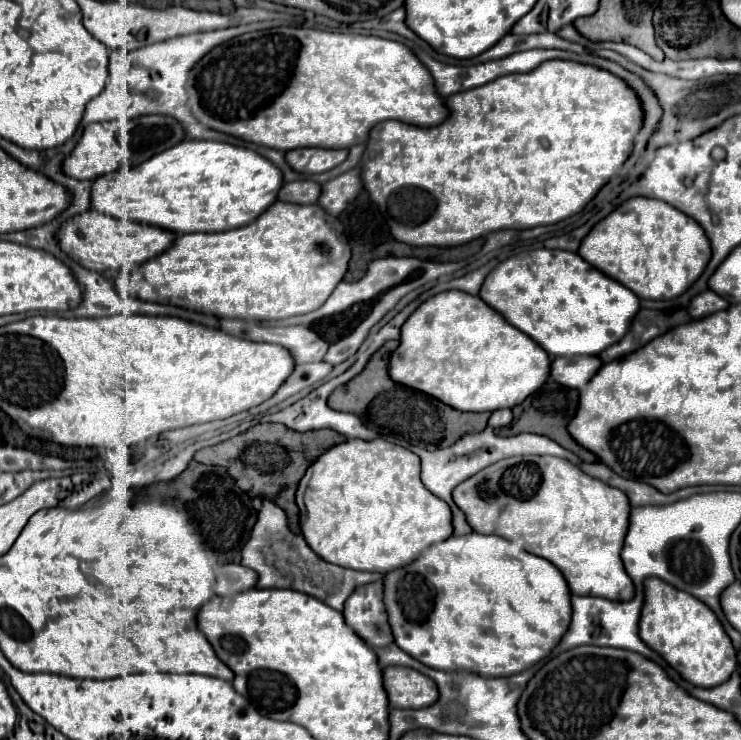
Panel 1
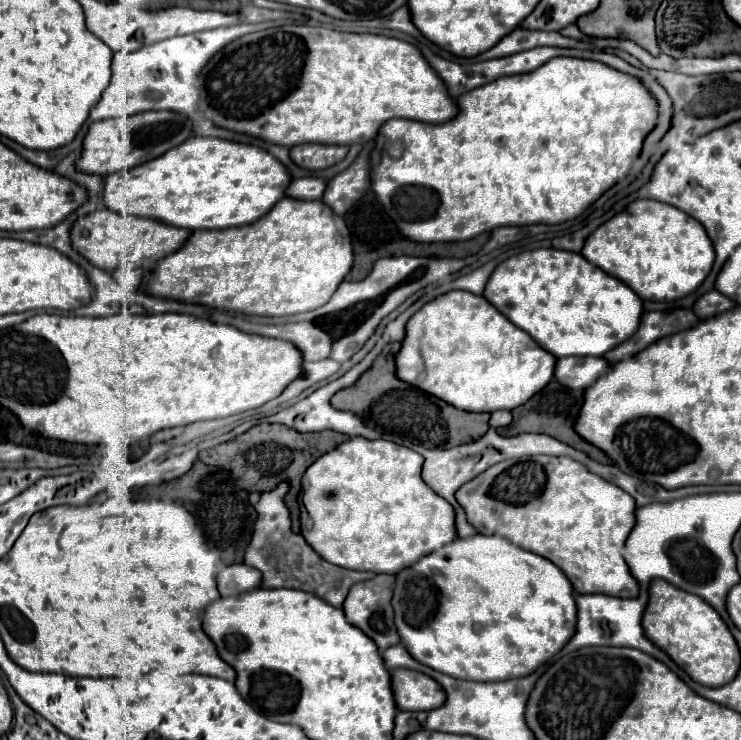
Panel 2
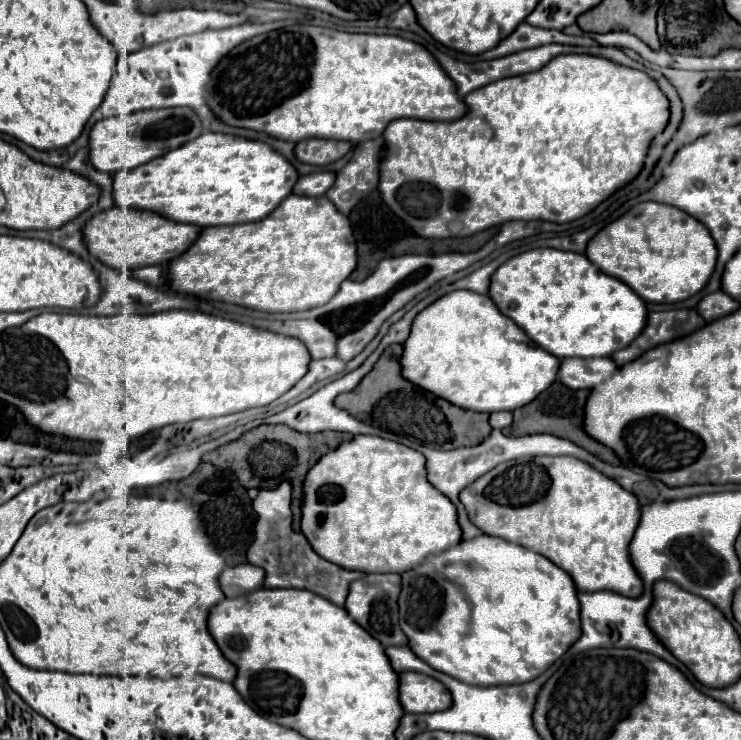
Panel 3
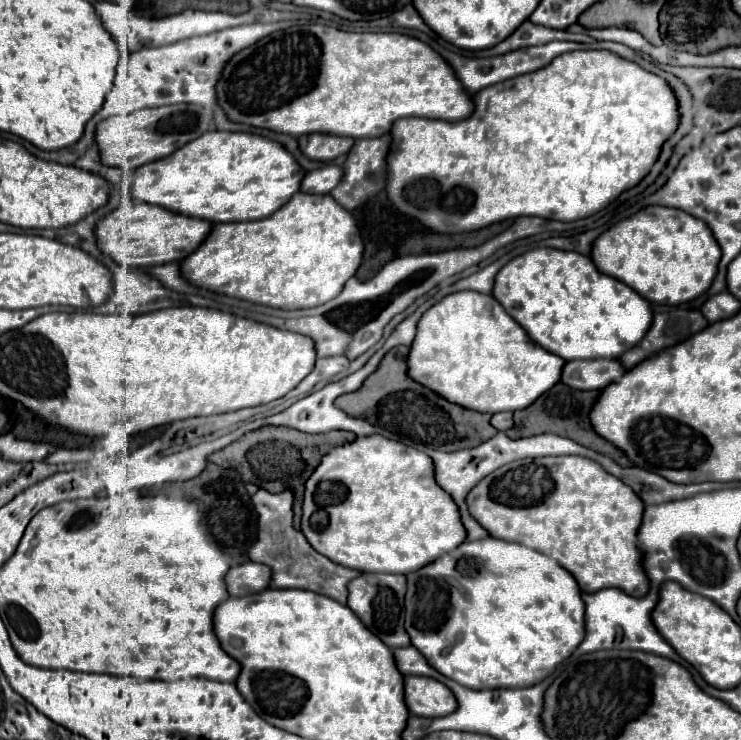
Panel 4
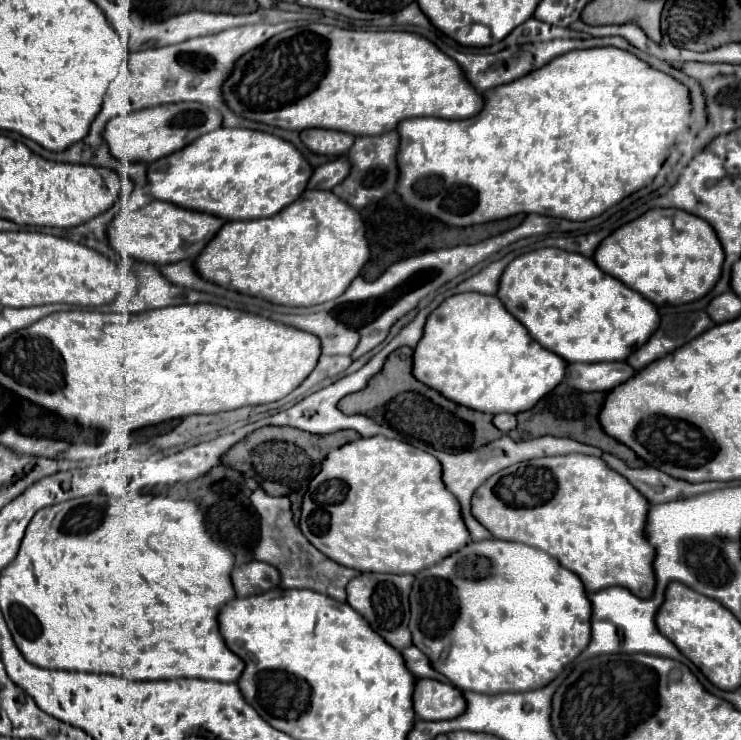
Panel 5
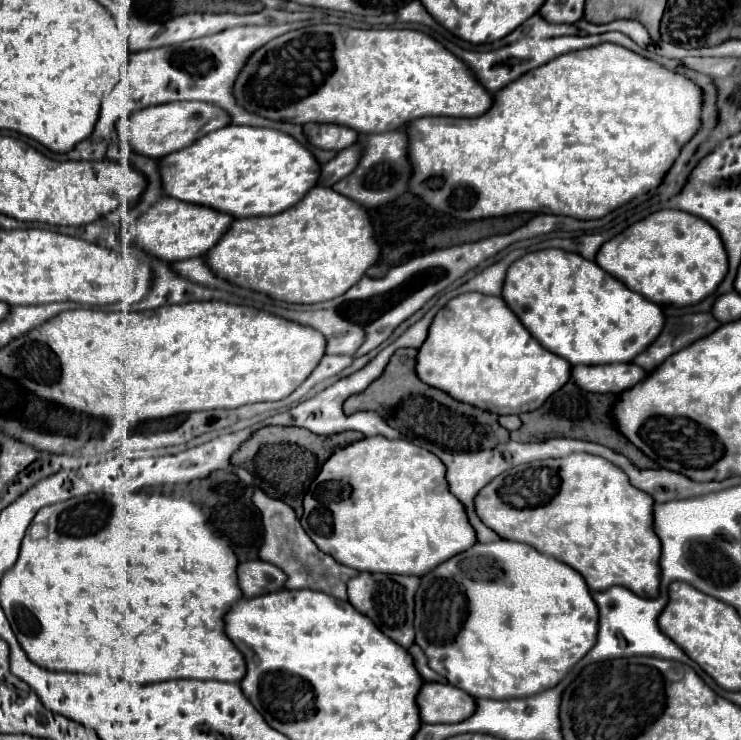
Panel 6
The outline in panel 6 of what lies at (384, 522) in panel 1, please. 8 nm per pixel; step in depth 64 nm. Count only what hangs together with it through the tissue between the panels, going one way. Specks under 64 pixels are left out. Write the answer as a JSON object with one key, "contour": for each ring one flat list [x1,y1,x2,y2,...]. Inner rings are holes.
{"contour":[[384,436,362,438,336,450,322,466,320,474,310,484,310,492,304,496,304,514,300,520,302,528,324,554,332,556,344,566,366,572,422,576,430,572,430,568,436,568,450,556,456,556,476,542,464,506,448,490,444,472,446,468,438,456,411,440,389,440],[342,482,352,488,350,496,344,500,340,498]]}

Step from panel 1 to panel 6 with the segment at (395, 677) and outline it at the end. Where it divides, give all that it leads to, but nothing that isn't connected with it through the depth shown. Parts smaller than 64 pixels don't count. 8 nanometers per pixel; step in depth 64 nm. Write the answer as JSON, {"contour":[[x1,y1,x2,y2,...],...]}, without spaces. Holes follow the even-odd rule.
{"contour":[[424,682,416,704,420,708,420,720,426,724,454,724,474,714,474,698,450,684]]}

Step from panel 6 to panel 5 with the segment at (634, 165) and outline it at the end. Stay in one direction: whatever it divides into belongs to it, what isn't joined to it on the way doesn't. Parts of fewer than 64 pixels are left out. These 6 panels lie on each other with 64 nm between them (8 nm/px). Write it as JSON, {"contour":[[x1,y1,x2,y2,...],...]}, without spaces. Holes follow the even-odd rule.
{"contour":[[590,48,590,50,574,50,566,52,546,66,498,88,490,88,484,94,482,110,468,118,468,120,442,120,442,118,410,118,398,124,400,134,400,150,398,150,398,196,400,200,416,212,428,214,438,218,446,226,466,228,474,224,486,224,492,220,502,220,514,214,542,214,552,218,566,218,566,220,588,220,600,216,610,206,618,204,622,198,634,194,636,190,648,186,664,160,670,154,670,146,674,144,676,136,688,128,690,120,690,98,688,88,670,76,658,76,654,68,646,62,638,60,630,52,618,48]]}

